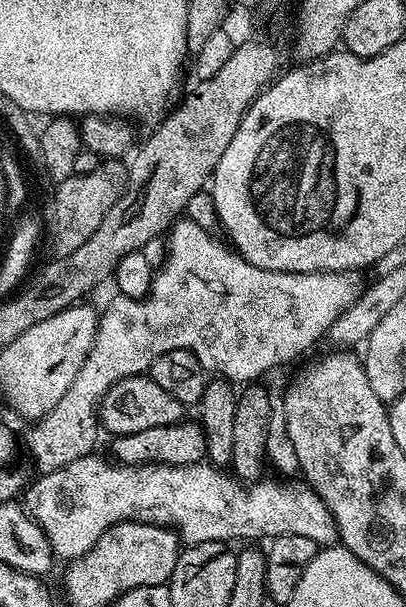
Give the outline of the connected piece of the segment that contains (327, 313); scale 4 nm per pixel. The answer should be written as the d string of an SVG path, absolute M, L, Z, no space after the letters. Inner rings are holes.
M180 218L167 232L167 246L165 249L165 260L161 267L156 268L153 280L151 281L151 289L141 299L132 299L126 295L114 294L114 299L106 305L105 311L100 312L97 320L97 332L95 333L95 341L91 345L91 353L87 353L87 361L83 361L83 369L79 369L79 373L75 373L75 381L71 381L71 385L67 389L67 393L63 393L63 398L59 401L59 405L55 405L55 409L51 409L51 413L47 413L43 418L36 420L32 424L33 427L26 433L25 439L23 435L23 447L29 450L29 455L33 459L37 459L38 472L41 475L51 473L55 469L63 469L63 465L71 465L71 461L79 461L79 457L94 454L97 443L97 431L99 432L99 404L104 399L105 394L113 388L121 379L126 379L132 375L143 375L148 372L149 367L163 353L171 353L172 351L189 351L198 361L202 369L210 376L218 379L224 379L230 385L249 385L260 377L264 371L273 371L276 367L281 367L284 363L289 363L292 359L300 357L304 351L309 351L316 345L320 339L324 340L329 334L329 324L333 320L339 318L345 310L351 305L355 305L359 288L362 286L362 272L358 271L316 271L315 273L287 273L286 271L272 271L271 269L259 269L255 265L251 265L247 260L238 255L236 251L230 249L220 238L219 240L213 236L214 232L207 227L195 225L195 221L187 218Z

